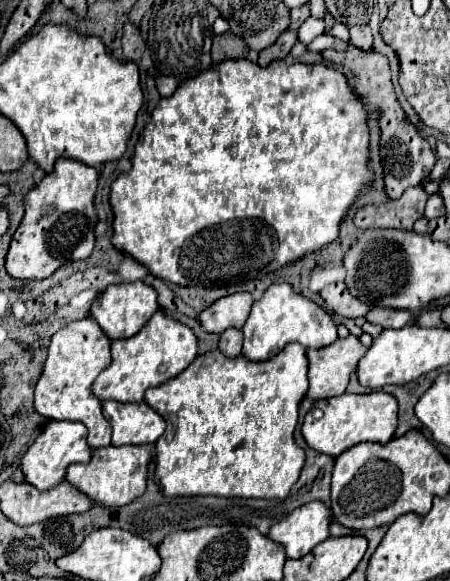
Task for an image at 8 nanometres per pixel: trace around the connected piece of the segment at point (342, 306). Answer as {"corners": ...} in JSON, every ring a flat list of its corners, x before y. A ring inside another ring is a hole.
{"corners":[[338,281,338,283,330,283,328,287,324,287,320,291,320,297,326,301,328,309,342,315,342,317,348,317,348,319,356,319,356,317,364,317,368,313,368,305,366,303,360,303,358,299,354,299,344,281]]}

